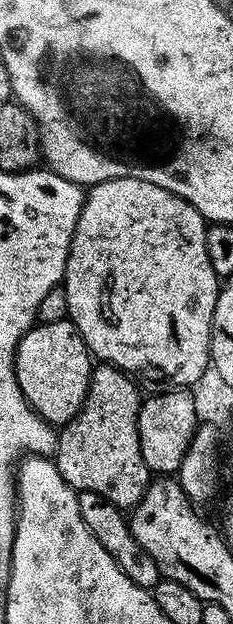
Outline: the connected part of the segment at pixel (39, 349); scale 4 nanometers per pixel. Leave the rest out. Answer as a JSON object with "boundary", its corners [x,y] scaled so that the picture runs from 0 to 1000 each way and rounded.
{"boundary":[[[292,514],[176,518],[129,530],[90,556],[90,611],[142,644],[189,663],[262,668],[292,660],[348,625],[373,593],[373,558],[339,534]]]}

